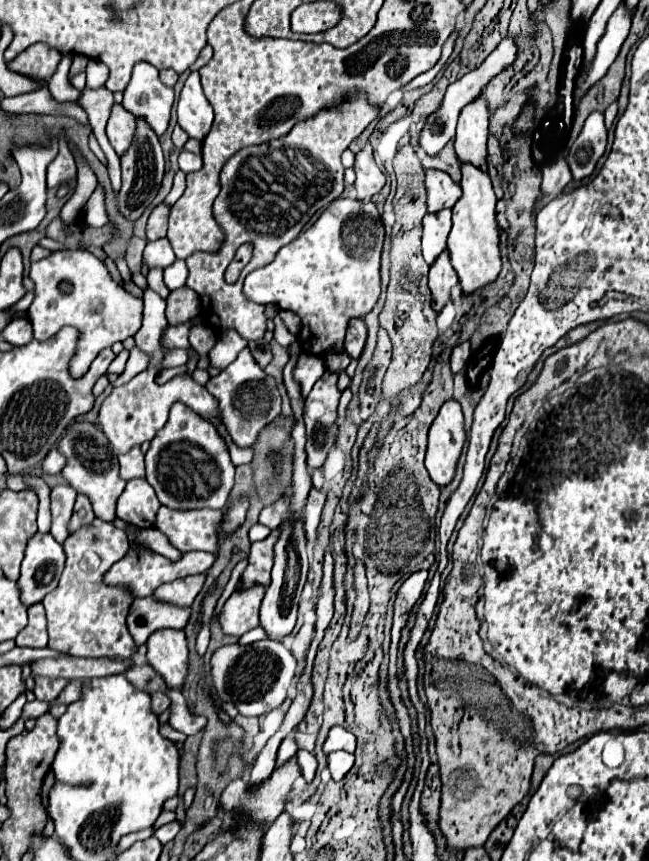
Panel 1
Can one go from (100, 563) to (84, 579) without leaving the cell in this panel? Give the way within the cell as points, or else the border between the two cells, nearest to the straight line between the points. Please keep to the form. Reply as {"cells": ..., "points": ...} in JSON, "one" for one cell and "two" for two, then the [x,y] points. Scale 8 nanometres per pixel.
{"cells":"one","points":[[90,569]]}

